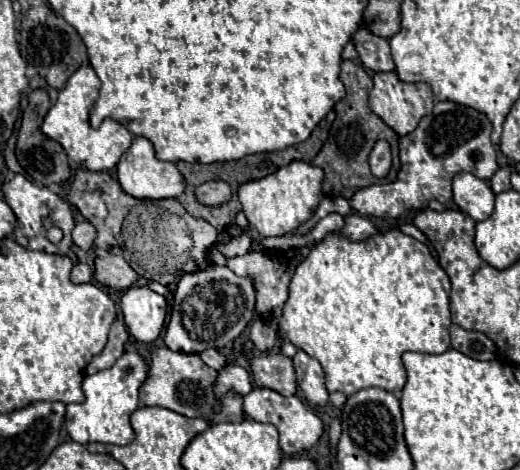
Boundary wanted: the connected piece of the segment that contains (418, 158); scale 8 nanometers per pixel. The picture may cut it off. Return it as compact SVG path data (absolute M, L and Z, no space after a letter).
M438 102L432 116L420 120L418 128L400 138L400 170L394 182L372 184L360 188L352 198L350 206L362 216L398 218L410 210L424 210L430 200L446 204L450 200L452 176L458 172L472 172L482 180L488 180L498 168L496 148L490 142L492 124L474 108L456 102Z

